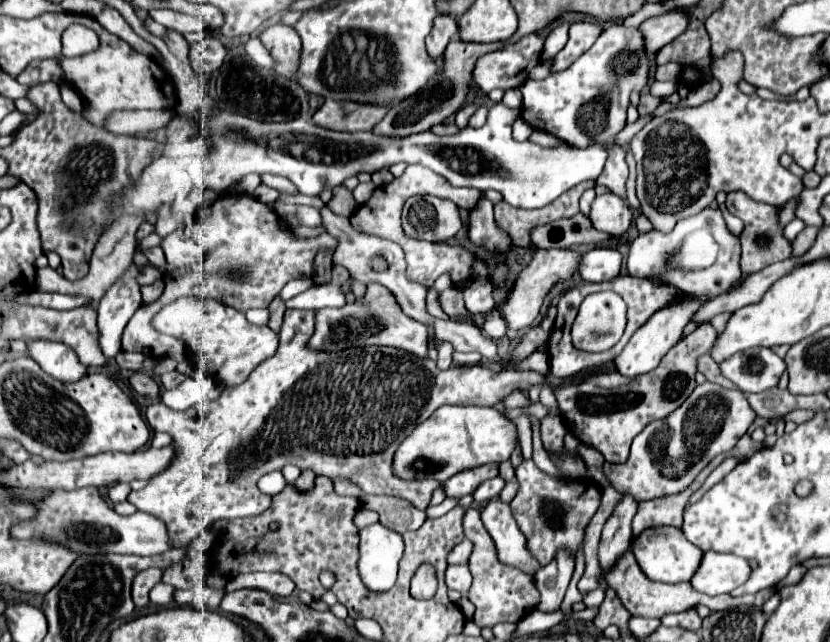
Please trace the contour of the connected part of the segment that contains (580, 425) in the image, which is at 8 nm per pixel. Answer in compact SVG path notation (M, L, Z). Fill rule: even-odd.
M710 322L700 324L694 332L684 336L678 344L664 354L660 366L650 374L642 374L642 378L622 378L618 372L602 372L592 374L580 384L552 388L558 406L562 410L562 418L568 430L582 442L596 448L606 462L626 462L632 440L654 420L662 420L672 410L682 406L682 402L696 388L696 358L698 354L708 354L710 346L718 332Z

